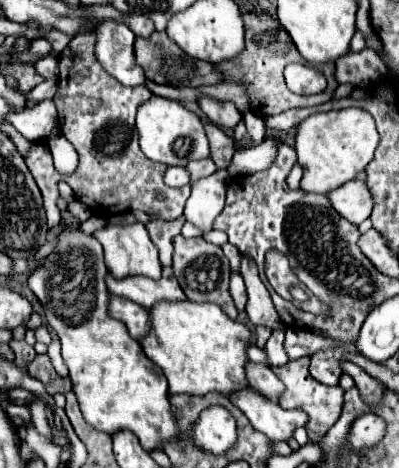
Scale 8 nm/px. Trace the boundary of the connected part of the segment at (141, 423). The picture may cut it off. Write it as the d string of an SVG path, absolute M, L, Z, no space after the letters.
M62 230L60 236L60 248L58 252L50 254L46 264L36 268L32 276L28 278L30 290L38 296L48 326L52 326L62 342L62 358L70 370L70 380L72 380L72 390L80 402L82 416L86 422L112 436L120 430L130 430L138 436L142 448L146 452L152 450L162 450L166 442L178 442L184 440L184 432L178 426L178 420L174 418L168 402L168 388L166 388L166 378L160 372L158 366L146 358L142 348L134 338L130 338L128 328L124 322L114 320L108 316L108 288L104 284L104 276L108 274L104 256L102 256L102 246L94 240L94 236L86 236L80 230Z

